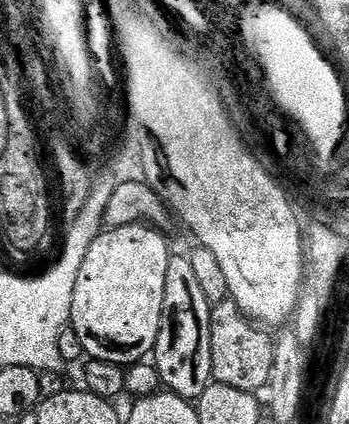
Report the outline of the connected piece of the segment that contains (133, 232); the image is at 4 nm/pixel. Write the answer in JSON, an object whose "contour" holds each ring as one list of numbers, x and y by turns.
{"contour":[[140,222,138,224,105,230,89,246,89,254,85,254,85,262,81,262,81,270,77,274,77,286,73,286,73,306,71,307,71,322,69,327,76,332,84,353,90,359,115,363,120,366,130,366,146,361,154,353,157,334,161,330,161,310,165,306,165,270,169,270,169,262,173,255,172,249,167,249,166,238,159,232,162,231,158,227,148,226]]}

